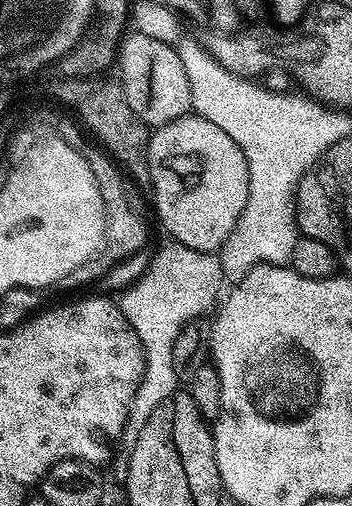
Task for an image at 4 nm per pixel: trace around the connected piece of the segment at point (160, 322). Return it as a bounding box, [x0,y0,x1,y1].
[120,245,224,445]

